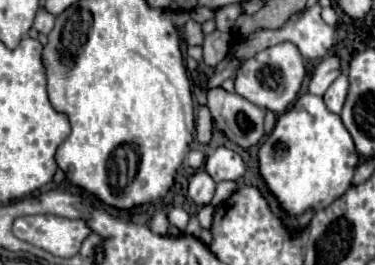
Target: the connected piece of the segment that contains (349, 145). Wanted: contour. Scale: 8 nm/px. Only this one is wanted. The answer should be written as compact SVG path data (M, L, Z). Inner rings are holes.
M311 93L301 95L291 109L279 115L271 135L259 147L259 175L265 181L271 195L277 199L279 207L293 217L299 217L309 209L321 211L329 207L333 201L337 201L351 187L357 163L359 163L359 153L355 151L353 139L349 131L345 131L345 125L341 123L339 115L333 115L325 107L321 97Z

